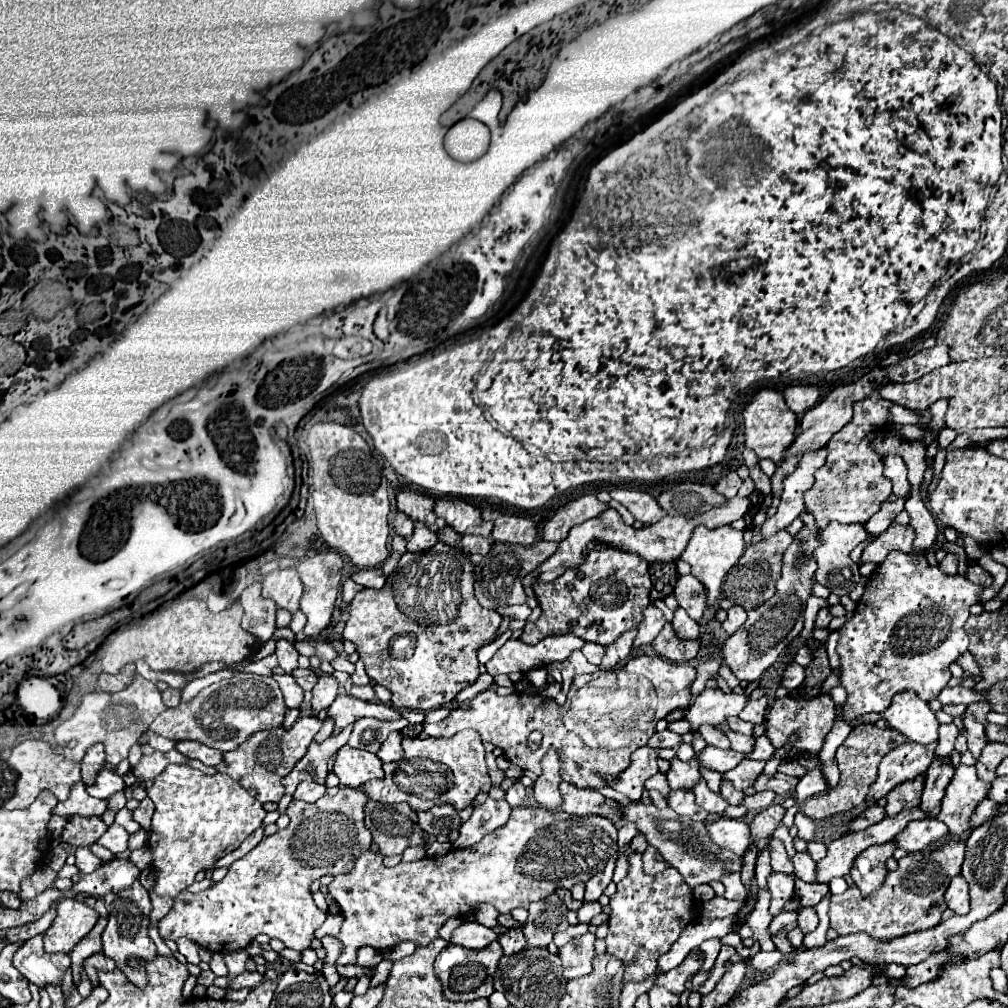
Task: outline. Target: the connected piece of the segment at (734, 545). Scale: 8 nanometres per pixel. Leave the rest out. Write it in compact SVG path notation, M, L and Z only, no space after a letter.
M698 526L686 546L686 550L682 552L682 560L692 564L692 574L706 586L708 590L708 606L716 604L716 598L720 596L720 586L724 576L728 574L728 570L738 562L738 558L744 552L744 538L742 532L734 530L732 526L718 526L718 528L704 528Z

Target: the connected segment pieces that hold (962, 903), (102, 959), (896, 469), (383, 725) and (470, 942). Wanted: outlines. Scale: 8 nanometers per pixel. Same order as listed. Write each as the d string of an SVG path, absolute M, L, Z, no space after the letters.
M956 876L948 890L946 890L946 904L950 910L958 914L966 914L970 910L970 896L968 896L968 884L962 876Z
M98 952L84 962L84 970L90 976L92 984L98 986L98 970L114 970L114 960L110 960L104 952Z
M886 456L884 458L884 476L894 484L894 494L908 494L910 482L908 482L908 468L900 456Z
M360 718L352 726L352 734L348 744L366 752L378 752L382 742L388 738L390 732L402 730L408 726L406 718L400 720L376 720L376 718Z
M462 922L454 932L452 932L452 944L458 944L458 946L464 946L464 948L486 948L492 940L496 940L498 934L488 928L488 926L482 926L478 922Z

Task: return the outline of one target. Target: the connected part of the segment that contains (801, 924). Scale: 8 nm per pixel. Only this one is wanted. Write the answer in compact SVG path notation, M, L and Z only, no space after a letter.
M810 906L810 908L800 908L798 910L798 928L808 934L812 930L816 930L818 926L818 916L816 916L816 910Z

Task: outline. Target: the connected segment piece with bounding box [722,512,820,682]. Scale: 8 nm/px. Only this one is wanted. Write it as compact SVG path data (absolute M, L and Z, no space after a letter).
M802 512L800 520L804 522L804 530L794 536L794 544L790 544L790 548L786 548L782 556L782 576L776 582L776 594L766 604L750 610L744 626L736 634L732 634L722 648L724 664L728 664L734 676L742 682L760 680L764 670L772 666L780 652L802 632L804 626L802 612L806 608L806 600L812 596L812 576L818 568L812 554L814 548L818 546L820 530L810 512Z

